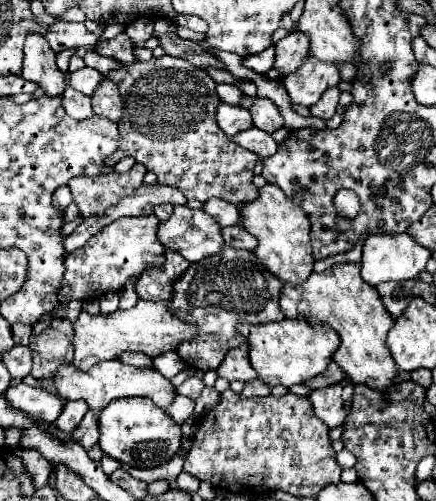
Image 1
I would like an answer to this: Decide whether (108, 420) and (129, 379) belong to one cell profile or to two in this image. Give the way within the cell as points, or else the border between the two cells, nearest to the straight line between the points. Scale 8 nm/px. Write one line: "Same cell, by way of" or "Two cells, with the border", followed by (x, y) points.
Two cells, with the border (99, 411), (104, 410), (113, 400), (130, 397), (150, 398), (159, 408), (161, 408), (161, 410), (167, 411)

